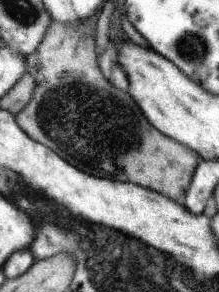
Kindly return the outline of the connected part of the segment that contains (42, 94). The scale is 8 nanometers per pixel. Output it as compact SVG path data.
M94 19L76 24L58 21L51 24L38 50L40 67L34 72L37 85L33 99L16 115L17 120L20 120L24 132L28 132L34 140L50 146L54 152L60 152L60 156L72 160L72 164L76 164L78 168L84 168L86 172L92 172L96 176L132 180L134 184L144 184L144 188L152 188L156 192L162 192L164 196L170 196L176 202L181 202L200 164L200 156L196 151L164 136L164 133L154 128L147 117L140 114L132 98L108 82L96 52L95 28Z

